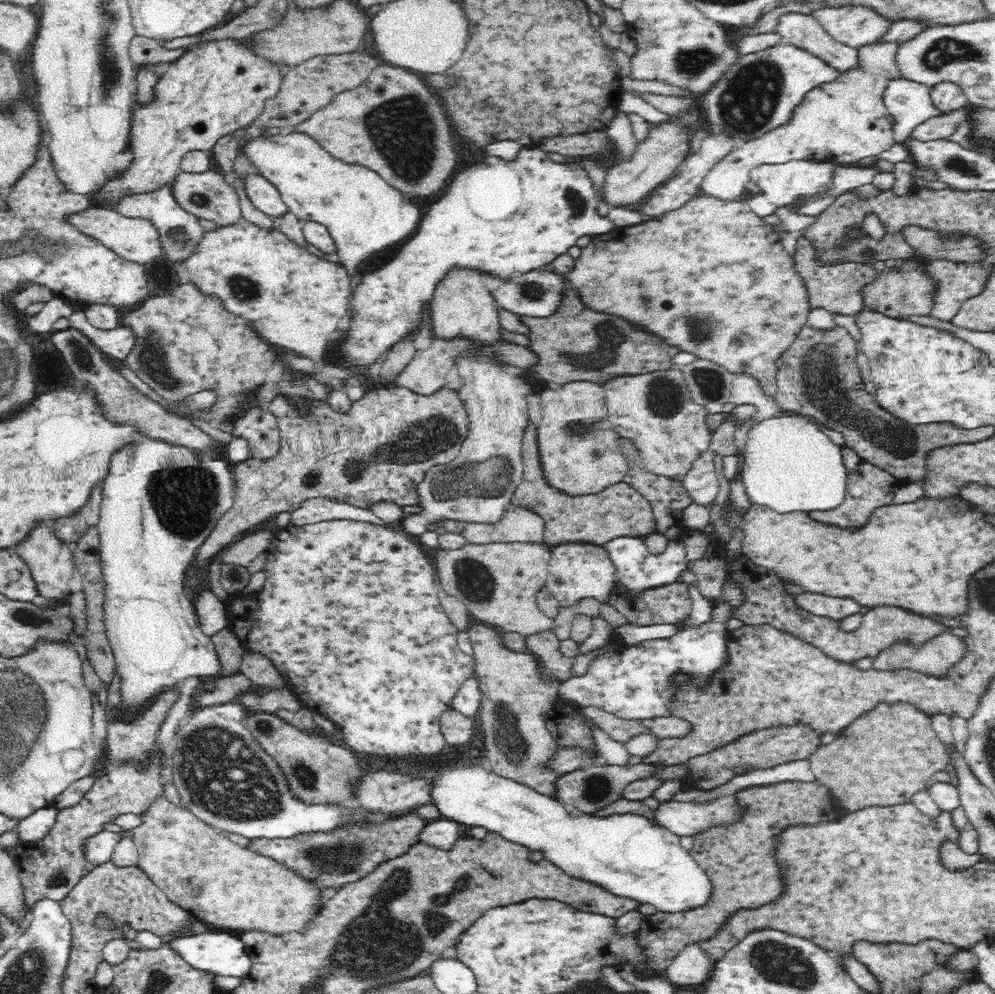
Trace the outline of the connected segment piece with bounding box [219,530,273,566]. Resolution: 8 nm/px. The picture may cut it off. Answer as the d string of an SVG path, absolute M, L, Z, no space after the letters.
M261 531L248 535L243 539L232 542L219 554L222 555L222 559L228 565L232 566L247 566L249 562L252 562L260 551L266 550L272 538L273 532Z

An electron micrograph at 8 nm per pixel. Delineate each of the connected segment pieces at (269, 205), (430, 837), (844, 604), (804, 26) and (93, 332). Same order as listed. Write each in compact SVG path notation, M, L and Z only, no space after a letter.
M256 172L247 176L245 181L246 192L248 192L252 204L270 218L281 216L288 211L276 185L272 184L272 181L269 181L262 174Z
M446 819L432 821L430 826L422 832L422 842L439 848L452 848L452 844L460 838L471 838L471 827Z
M810 591L796 595L796 597L798 597L796 603L800 604L800 607L818 616L843 619L860 612L861 604L852 597L828 596Z
M792 12L779 16L776 33L782 36L784 43L807 52L810 56L821 60L825 66L835 70L840 75L848 74L852 70L862 70L862 59L860 59L859 48L852 48L851 46L829 38L822 31L820 25L813 18L810 18L810 15Z
M84 310L68 316L69 328L76 330L92 342L101 352L118 359L126 359L138 342L138 333L130 326L120 325L116 330L104 330L88 320Z

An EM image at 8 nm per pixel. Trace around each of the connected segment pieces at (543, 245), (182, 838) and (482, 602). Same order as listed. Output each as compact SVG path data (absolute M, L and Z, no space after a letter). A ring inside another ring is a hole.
M523 148L520 160L520 164L500 164L496 158L486 158L484 162L478 162L458 174L446 194L442 194L440 200L428 208L428 214L423 216L416 235L403 245L402 252L398 252L382 268L362 276L360 284L352 292L348 332L326 358L326 366L342 372L344 380L340 386L346 386L352 376L362 376L372 366L382 364L398 344L432 326L434 292L452 272L467 270L507 282L515 276L550 266L552 260L566 254L584 236L594 238L617 228L608 217L598 213L596 192L587 172L578 162L555 163L540 148Z
M160 798L142 816L142 824L134 828L134 845L140 854L138 868L152 880L152 883L182 909L203 921L220 927L238 929L239 932L262 930L281 933L290 929L301 929L303 924L312 920L314 905L319 908L328 894L317 900L315 888L300 881L296 875L278 868L272 860L252 855L244 848L230 842L222 832L201 821L190 811L177 807L166 798Z
M466 544L458 550L440 550L434 556L441 590L466 606L477 622L501 626L505 633L534 636L554 632L553 619L544 616L533 596L545 584L551 547L546 544Z

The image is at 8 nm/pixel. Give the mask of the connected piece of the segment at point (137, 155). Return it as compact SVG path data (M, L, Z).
M224 40L224 42L208 42L208 44L198 44L196 48L192 48L188 52L184 52L180 58L176 59L169 66L168 70L161 74L156 82L149 88L149 97L143 102L134 105L132 109L131 116L131 131L129 134L130 144L132 151L134 151L134 162L126 170L127 176L124 176L122 180L118 182L110 182L100 190L100 192L94 192L92 194L94 200L98 202L107 201L110 195L113 195L120 187L128 187L130 189L140 189L140 191L150 192L154 189L160 188L167 180L177 177L181 170L179 168L180 161L186 152L188 151L206 151L211 150L211 148L224 136L232 134L235 130L240 130L243 126L246 126L253 118L259 115L261 111L263 102L265 98L270 98L278 92L278 87L282 76L280 76L278 66L273 66L273 64L268 64L264 62L261 58L255 58L243 48L243 44L238 40Z

